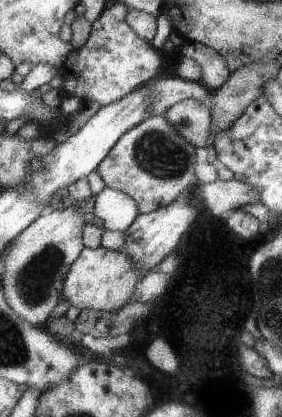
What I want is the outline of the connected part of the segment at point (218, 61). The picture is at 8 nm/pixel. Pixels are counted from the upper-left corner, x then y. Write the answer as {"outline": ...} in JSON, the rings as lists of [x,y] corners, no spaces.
{"outline":[[[187,41],[180,49],[182,56],[195,59],[203,69],[202,82],[212,93],[220,89],[232,75],[228,62],[215,49],[200,42]]]}

